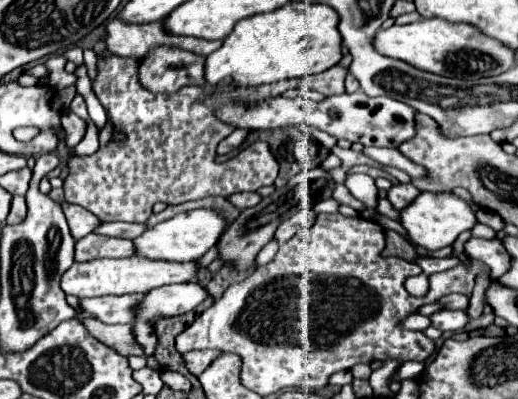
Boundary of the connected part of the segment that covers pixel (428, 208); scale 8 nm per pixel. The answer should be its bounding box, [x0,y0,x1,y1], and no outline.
[401,191,477,251]

